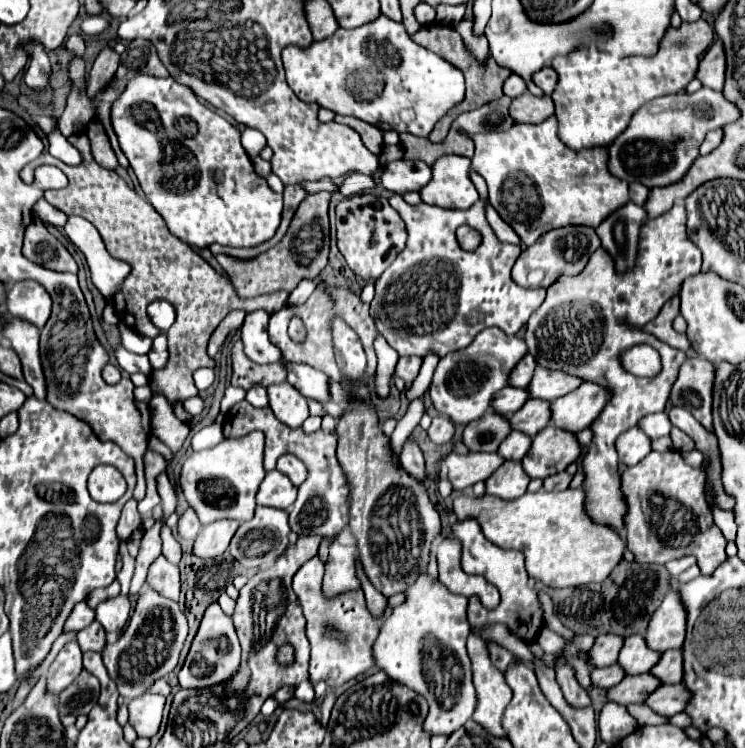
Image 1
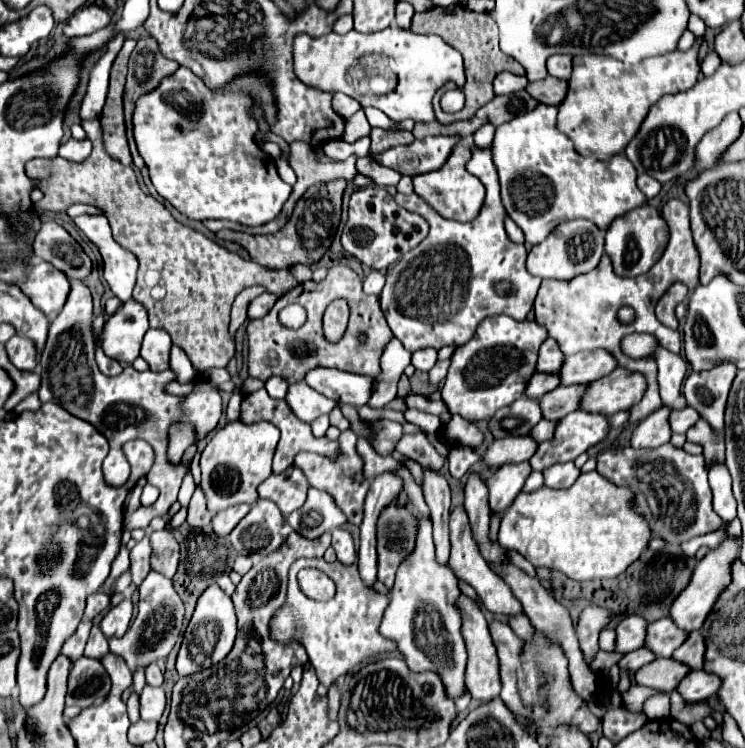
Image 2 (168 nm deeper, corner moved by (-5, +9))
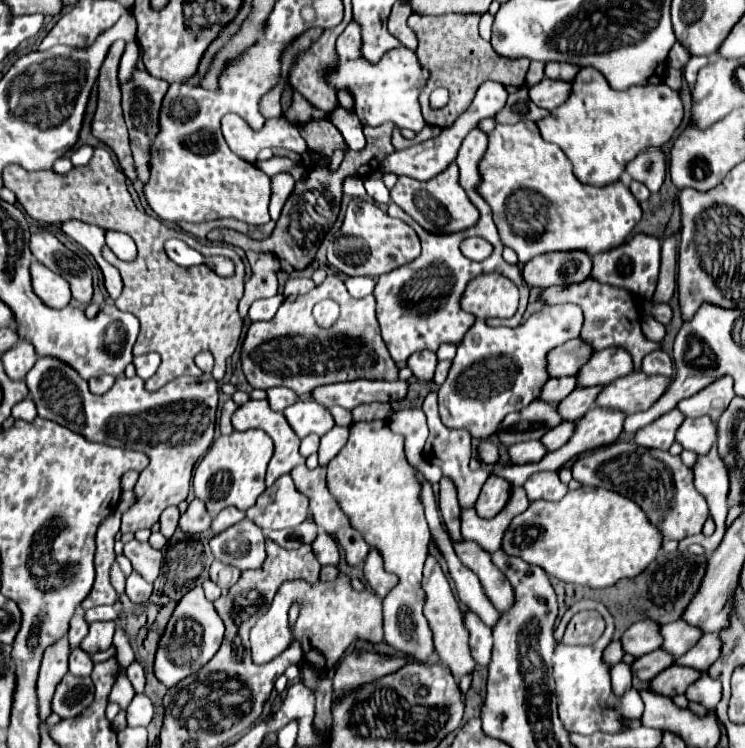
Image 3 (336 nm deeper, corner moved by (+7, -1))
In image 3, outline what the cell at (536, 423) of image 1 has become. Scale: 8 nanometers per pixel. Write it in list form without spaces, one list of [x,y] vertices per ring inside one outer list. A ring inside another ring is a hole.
[[[600,385],[596,387],[580,387],[578,391],[572,391],[572,395],[568,395],[560,405],[560,415],[564,415],[564,419],[568,421],[576,421],[580,419],[588,409],[594,407],[596,403],[596,395],[602,391]]]

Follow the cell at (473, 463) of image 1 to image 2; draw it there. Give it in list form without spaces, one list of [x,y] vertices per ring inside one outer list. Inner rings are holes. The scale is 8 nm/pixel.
[[[504,437],[494,439],[494,443],[488,445],[486,453],[480,455],[482,463],[486,467],[500,467],[504,463],[520,463],[534,455],[536,441],[530,437]]]

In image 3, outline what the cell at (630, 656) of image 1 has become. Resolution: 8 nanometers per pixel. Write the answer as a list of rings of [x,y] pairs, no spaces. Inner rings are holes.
[[[684,621],[666,623],[666,625],[662,625],[662,637],[664,637],[662,649],[672,653],[674,657],[680,657],[698,643],[700,635],[704,635],[704,631],[700,631],[698,627],[692,627]]]

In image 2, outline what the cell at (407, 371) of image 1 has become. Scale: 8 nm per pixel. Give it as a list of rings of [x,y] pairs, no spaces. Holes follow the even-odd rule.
[[[420,349],[416,353],[412,353],[412,365],[418,371],[430,371],[436,363],[436,349]]]

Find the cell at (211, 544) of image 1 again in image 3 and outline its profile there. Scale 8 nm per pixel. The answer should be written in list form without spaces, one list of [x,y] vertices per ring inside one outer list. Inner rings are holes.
[[[226,507],[224,511],[220,511],[220,513],[214,517],[214,521],[212,521],[212,531],[214,531],[214,533],[220,533],[220,531],[236,525],[236,523],[242,521],[244,517],[246,517],[244,511],[236,509],[236,507]]]

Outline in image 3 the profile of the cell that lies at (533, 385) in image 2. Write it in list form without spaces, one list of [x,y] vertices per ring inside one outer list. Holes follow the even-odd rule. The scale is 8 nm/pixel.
[[[560,377],[560,379],[550,379],[544,385],[544,391],[540,395],[540,399],[548,401],[548,403],[560,403],[564,397],[568,397],[574,389],[576,389],[576,377]]]

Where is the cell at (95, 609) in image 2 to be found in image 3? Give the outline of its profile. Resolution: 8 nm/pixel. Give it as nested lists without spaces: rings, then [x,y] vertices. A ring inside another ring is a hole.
[[[94,607],[94,609],[86,611],[84,617],[86,617],[88,623],[94,623],[94,621],[116,621],[118,619],[114,607]]]

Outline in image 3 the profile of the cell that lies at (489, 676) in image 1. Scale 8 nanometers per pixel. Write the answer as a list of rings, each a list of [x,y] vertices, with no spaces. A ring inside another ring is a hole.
[[[434,557],[426,559],[424,577],[422,577],[422,591],[424,591],[424,609],[422,611],[424,611],[424,617],[428,619],[428,625],[432,631],[436,655],[440,657],[440,661],[444,665],[450,667],[450,671],[456,679],[462,679],[462,675],[466,675],[466,673],[474,673],[476,661],[472,659],[470,649],[468,649],[468,631],[462,623],[460,605],[458,605],[456,597],[452,595],[452,589],[450,589],[448,581],[446,581],[446,577],[444,577],[444,573]]]

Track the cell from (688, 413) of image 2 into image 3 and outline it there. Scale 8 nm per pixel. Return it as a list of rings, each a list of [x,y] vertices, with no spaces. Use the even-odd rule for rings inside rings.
[[[708,415],[698,419],[686,419],[676,433],[676,441],[698,455],[708,455],[708,451],[716,445],[716,421]]]

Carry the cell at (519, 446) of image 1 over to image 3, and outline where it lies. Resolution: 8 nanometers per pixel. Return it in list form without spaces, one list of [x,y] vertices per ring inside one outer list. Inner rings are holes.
[[[564,421],[564,423],[560,423],[560,427],[550,429],[540,441],[548,447],[548,451],[556,451],[556,449],[560,449],[564,443],[568,443],[568,439],[572,437],[574,425],[576,425],[574,421]]]

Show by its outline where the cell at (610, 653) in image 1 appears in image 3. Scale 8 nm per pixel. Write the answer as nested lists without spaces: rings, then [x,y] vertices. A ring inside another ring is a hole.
[[[644,619],[644,621],[634,623],[622,637],[624,651],[634,657],[640,657],[640,655],[660,649],[660,643],[662,643],[660,623],[652,623],[652,619]]]

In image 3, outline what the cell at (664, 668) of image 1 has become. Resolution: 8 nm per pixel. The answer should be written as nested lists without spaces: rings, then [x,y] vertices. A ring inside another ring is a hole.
[[[706,633],[686,655],[676,659],[676,665],[688,665],[698,671],[708,671],[708,667],[720,657],[722,643],[718,633]]]

